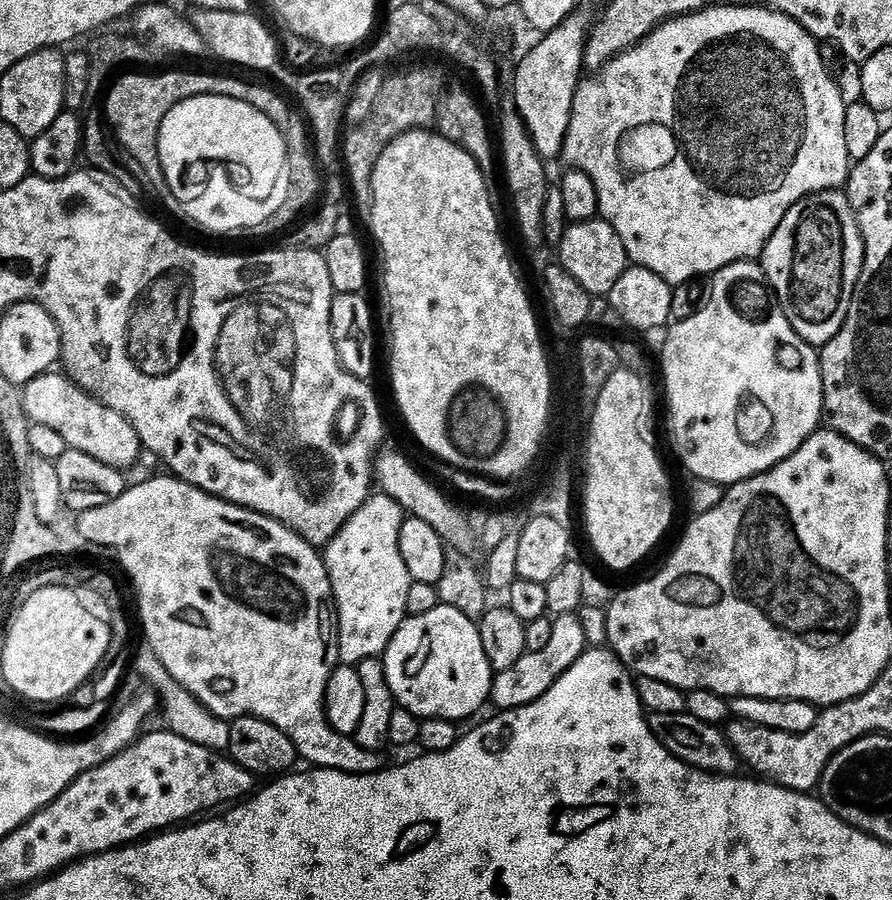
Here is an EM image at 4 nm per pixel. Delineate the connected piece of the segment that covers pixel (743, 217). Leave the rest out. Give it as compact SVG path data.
M721 6L719 8L706 8L702 12L693 13L690 16L679 16L675 20L668 20L667 23L660 25L645 40L641 40L635 47L628 49L620 56L616 56L611 63L604 66L599 73L600 84L581 83L576 89L576 97L572 103L572 117L570 118L570 126L568 133L564 139L563 159L568 159L573 169L585 172L590 179L593 180L594 186L597 188L597 198L599 202L599 215L606 222L610 222L610 226L614 226L614 230L618 234L618 238L622 238L622 246L626 246L626 254L629 261L637 268L645 268L654 274L658 274L658 278L662 278L673 286L684 284L687 280L696 280L699 276L704 278L711 277L713 272L731 269L734 262L743 260L751 262L751 260L759 261L764 254L764 248L770 242L770 238L774 234L774 230L778 230L778 226L782 222L785 214L796 205L799 200L806 200L815 197L816 192L828 192L831 188L843 189L848 183L850 175L850 161L846 154L846 138L844 131L846 130L846 110L848 104L844 96L840 93L838 85L832 81L832 76L828 73L828 68L824 65L824 60L820 57L821 45L813 39L811 35L796 20L790 19L788 16L781 15L780 12L773 12L771 8L750 8L741 6L741 8L727 8Z

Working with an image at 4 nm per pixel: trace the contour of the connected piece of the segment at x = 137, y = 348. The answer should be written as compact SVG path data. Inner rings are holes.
M164 270L160 278L150 280L148 284L145 284L145 289L141 289L140 292L136 293L136 296L133 296L133 305L129 307L128 316L125 316L125 321L122 322L124 324L124 333L122 334L122 350L130 352L130 362L128 362L128 364L131 365L138 376L148 378L150 374L152 376L158 376L158 374L182 374L182 370L178 370L175 366L178 366L178 362L180 360L180 358L178 358L178 350L182 350L182 346L184 346L184 334L186 334L186 332L188 332L188 328L190 328L188 312L192 312L192 308L194 308L194 298L190 298L188 294L184 296L184 292L180 290L180 278L176 276L176 272L174 272L174 270Z

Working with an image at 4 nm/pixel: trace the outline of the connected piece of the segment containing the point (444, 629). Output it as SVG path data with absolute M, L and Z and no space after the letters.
M439 604L430 614L408 616L404 625L396 631L390 646L382 657L386 670L386 682L394 694L397 705L413 712L425 720L450 720L461 722L472 716L485 703L489 703L492 694L494 673L482 650L482 638L477 623L466 618L462 610L454 610L445 604Z

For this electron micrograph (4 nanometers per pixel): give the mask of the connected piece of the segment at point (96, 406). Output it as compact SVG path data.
M45 374L23 385L22 397L27 419L32 424L55 430L61 438L66 438L69 448L90 454L90 458L98 458L98 462L106 462L106 466L121 470L134 467L142 453L134 426L130 426L122 414L110 410L102 401L95 400L73 384L67 375L56 375Z

